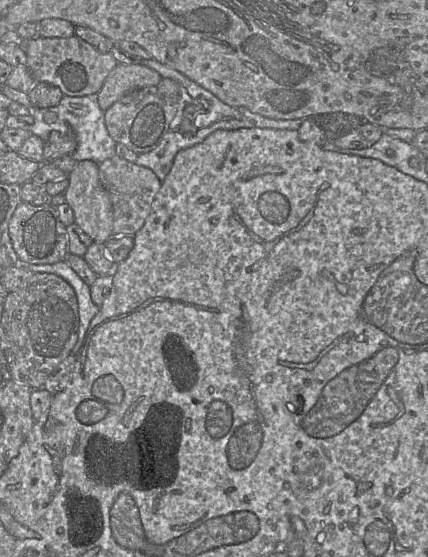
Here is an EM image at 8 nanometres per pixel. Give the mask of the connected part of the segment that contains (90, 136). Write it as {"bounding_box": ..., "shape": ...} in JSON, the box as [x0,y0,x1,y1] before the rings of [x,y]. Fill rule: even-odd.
{"bounding_box":[29,94,116,165],"shape":[[[98,94],[86,96],[67,96],[63,95],[57,106],[48,108],[33,108],[32,116],[34,123],[30,126],[29,131],[44,142],[48,141],[52,131],[57,131],[61,135],[74,133],[77,139],[77,148],[71,155],[75,161],[91,160],[98,165],[107,159],[116,155],[116,141],[110,136],[106,123],[105,112],[99,106]],[[48,112],[54,112],[57,115],[56,121],[47,123],[44,115]]]}

